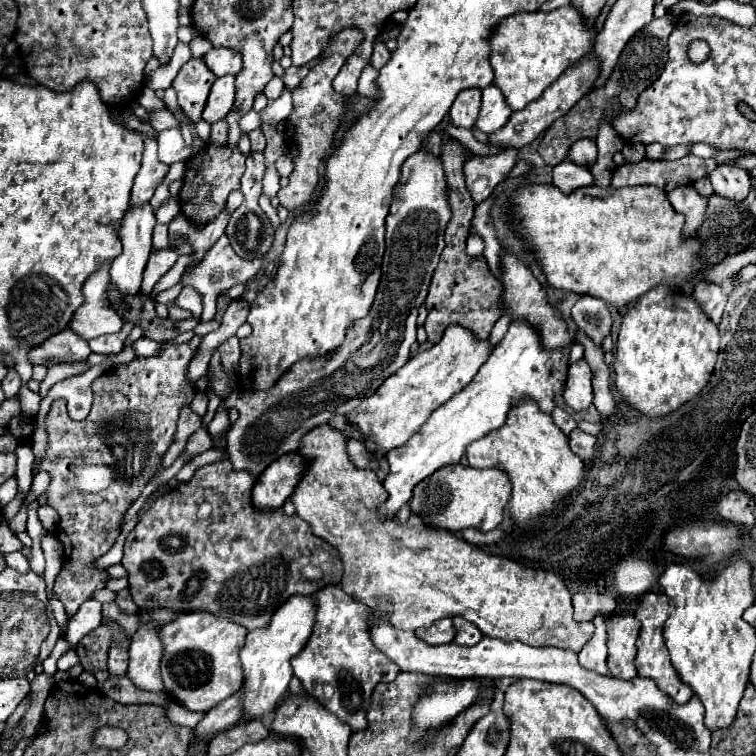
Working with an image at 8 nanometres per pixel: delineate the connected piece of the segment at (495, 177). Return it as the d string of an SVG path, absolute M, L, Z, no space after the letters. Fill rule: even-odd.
M505 148L493 156L473 156L465 162L465 182L473 200L479 204L487 200L493 188L509 176L513 166L517 164L519 150Z

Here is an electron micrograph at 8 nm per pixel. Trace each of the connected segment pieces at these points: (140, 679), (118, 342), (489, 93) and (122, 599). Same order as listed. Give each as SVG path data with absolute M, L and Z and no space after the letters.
M147 622L135 632L135 636L131 638L129 656L131 660L129 660L127 674L135 686L151 692L165 690L161 682L161 670L159 670L159 662L163 658L159 624Z
M125 322L123 328L117 334L107 334L107 336L93 338L89 342L89 346L97 354L117 354L125 346L125 338L131 334L131 330L133 330L133 324Z
M489 84L481 92L483 92L481 112L479 112L479 118L477 118L477 124L475 126L481 132L491 134L491 132L499 130L509 120L509 116L511 116L513 110L507 106L503 92L495 84Z
M123 588L117 592L117 598L115 598L115 604L123 610L123 612L137 612L137 606L131 602L131 594L129 594L129 588Z

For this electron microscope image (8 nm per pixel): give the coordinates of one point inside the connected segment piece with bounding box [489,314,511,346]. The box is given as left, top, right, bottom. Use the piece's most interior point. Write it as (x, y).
(500, 328)

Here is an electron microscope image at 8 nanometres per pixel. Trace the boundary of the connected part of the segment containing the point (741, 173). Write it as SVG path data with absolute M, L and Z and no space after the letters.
M729 164L717 166L709 174L709 180L713 184L715 194L725 196L725 198L733 198L733 200L743 200L747 196L749 186L751 186L749 172L739 166L729 166Z

